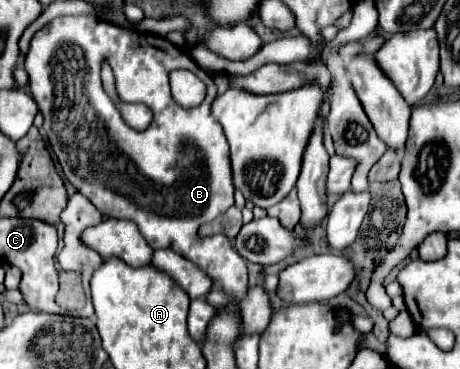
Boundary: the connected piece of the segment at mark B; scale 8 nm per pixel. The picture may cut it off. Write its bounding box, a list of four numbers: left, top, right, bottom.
[26,16,248,296]

